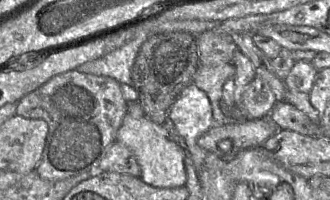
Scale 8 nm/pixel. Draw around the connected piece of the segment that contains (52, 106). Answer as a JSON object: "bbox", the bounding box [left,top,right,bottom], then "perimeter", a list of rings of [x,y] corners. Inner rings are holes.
{"bbox":[16,70,128,181],"perimeter":[[[76,70],[67,71],[67,72],[64,72],[64,73],[61,73],[61,74],[58,74],[52,77],[47,82],[45,82],[43,85],[41,85],[34,91],[28,93],[23,98],[21,98],[17,102],[17,109],[16,109],[16,114],[23,118],[41,119],[47,123],[48,132],[47,132],[46,143],[43,149],[41,160],[39,164],[37,165],[35,171],[43,179],[49,180],[49,181],[63,180],[71,176],[77,176],[80,174],[84,174],[90,171],[97,170],[108,147],[111,146],[114,142],[116,142],[117,131],[120,128],[123,118],[125,117],[127,113],[128,113],[128,103],[123,97],[123,94],[121,91],[121,84],[117,80],[115,80],[114,78],[108,77],[108,76],[97,76],[93,74],[86,74],[86,73],[78,72]]]}

